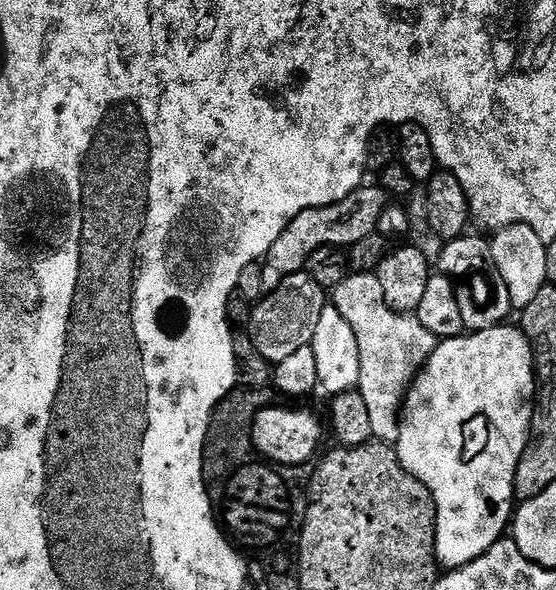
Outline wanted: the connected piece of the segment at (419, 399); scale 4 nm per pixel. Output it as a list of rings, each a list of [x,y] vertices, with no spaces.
[[[509,326],[498,327],[485,338],[490,340],[475,345],[470,352],[457,352],[442,364],[430,363],[418,375],[403,405],[395,455],[435,502],[437,562],[442,569],[465,568],[487,555],[501,535],[510,531],[515,516],[517,471],[531,444],[529,431],[535,428],[539,381],[530,337],[517,328],[505,327]]]

